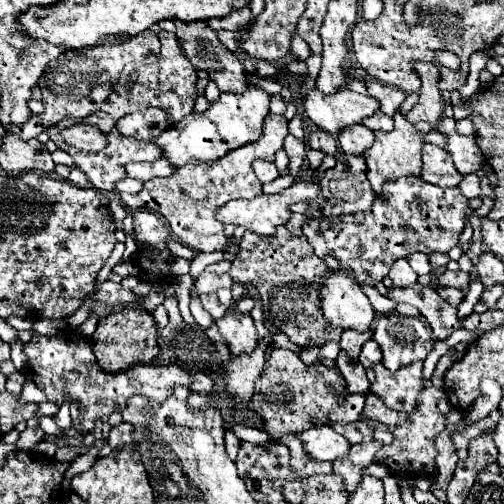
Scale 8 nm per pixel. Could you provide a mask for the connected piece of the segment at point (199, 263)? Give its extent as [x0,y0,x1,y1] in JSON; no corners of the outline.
[190,251,223,282]

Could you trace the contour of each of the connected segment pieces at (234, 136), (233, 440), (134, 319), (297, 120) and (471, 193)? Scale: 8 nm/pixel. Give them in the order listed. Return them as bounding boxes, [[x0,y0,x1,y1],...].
[[154,85,270,167],[226,433,240,461],[92,307,160,373],[288,114,304,140],[458,175,480,199]]

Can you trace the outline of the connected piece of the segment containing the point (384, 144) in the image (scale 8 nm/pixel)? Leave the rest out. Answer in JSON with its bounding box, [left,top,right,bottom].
[364,113,432,193]

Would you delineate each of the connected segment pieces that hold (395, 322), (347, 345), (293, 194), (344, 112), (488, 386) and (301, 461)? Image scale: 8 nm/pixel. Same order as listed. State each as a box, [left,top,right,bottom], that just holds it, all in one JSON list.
[[374,315,434,371],[340,331,372,359],[216,181,318,235],[302,89,380,135],[464,379,502,425],[282,433,332,479]]

